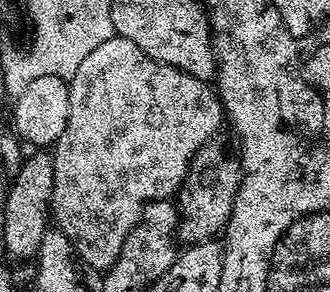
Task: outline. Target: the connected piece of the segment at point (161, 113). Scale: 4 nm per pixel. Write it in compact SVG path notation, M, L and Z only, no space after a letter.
M112 35L102 46L97 46L78 66L78 70L67 81L69 112L66 118L65 130L55 142L54 151L51 153L54 166L53 194L50 203L50 216L54 224L62 227L68 232L76 243L79 243L80 252L92 264L107 270L109 266L118 258L122 246L130 230L141 219L142 213L147 205L153 200L168 200L180 188L180 183L185 183L188 175L188 165L192 162L192 154L213 139L212 136L222 124L222 104L217 93L203 80L195 80L193 76L188 76L176 68L171 68L169 64L159 64L154 58L150 58L134 42L118 35Z

